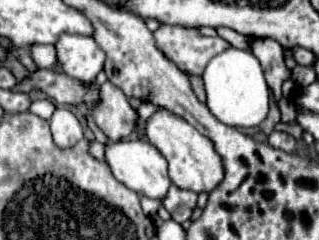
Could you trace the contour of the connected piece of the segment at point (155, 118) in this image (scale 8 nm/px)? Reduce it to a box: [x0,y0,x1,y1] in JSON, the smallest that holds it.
[146,108,224,192]

